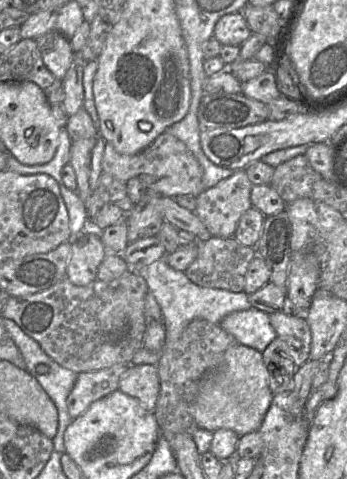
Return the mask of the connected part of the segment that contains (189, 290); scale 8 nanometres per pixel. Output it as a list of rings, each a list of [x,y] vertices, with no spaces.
[[[165,257],[144,266],[140,270],[133,270],[141,275],[148,285],[149,291],[160,306],[162,321],[166,330],[165,342],[174,342],[184,327],[193,319],[205,319],[214,324],[234,311],[246,310],[252,307],[249,296],[245,292],[231,292],[224,289],[201,287],[191,282],[185,272],[171,268]]]

